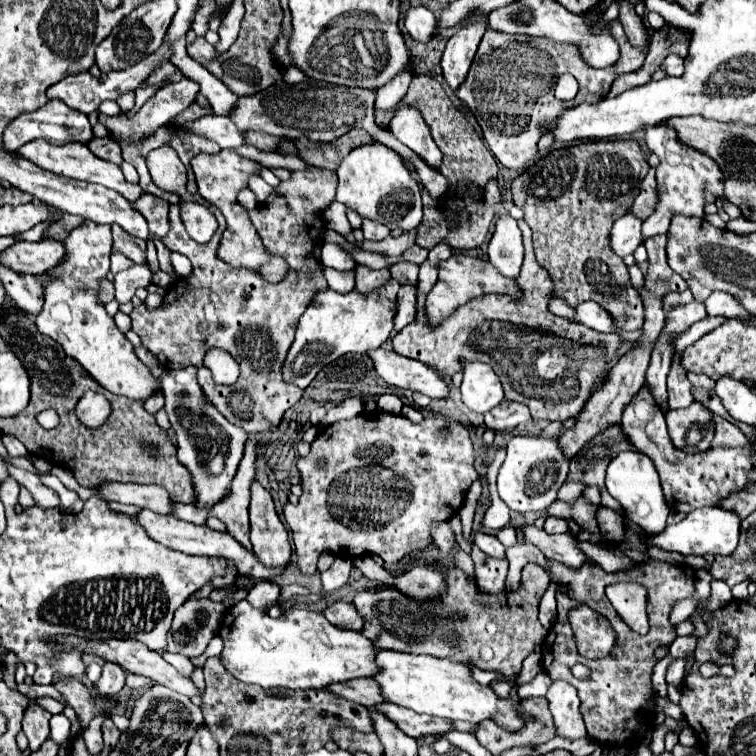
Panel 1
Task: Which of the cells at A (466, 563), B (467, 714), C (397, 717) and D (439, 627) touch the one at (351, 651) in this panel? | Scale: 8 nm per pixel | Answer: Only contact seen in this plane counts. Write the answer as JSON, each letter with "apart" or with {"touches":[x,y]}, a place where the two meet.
{"A":"apart","B":{"touches":[377,663]},"C":"apart","D":{"touches":[370,639]}}

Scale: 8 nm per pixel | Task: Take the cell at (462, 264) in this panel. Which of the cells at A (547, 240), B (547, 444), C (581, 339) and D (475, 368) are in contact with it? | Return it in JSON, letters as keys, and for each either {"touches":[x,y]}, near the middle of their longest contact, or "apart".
{"A":"apart","B":"apart","C":{"touches":[471,299]},"D":"apart"}

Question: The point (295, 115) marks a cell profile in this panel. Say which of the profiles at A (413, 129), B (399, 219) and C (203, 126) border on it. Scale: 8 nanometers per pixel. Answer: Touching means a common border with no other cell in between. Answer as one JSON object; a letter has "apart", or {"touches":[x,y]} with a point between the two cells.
{"A":{"touches":[412,150]},"B":{"touches":[391,149]},"C":{"touches":[236,125]}}

